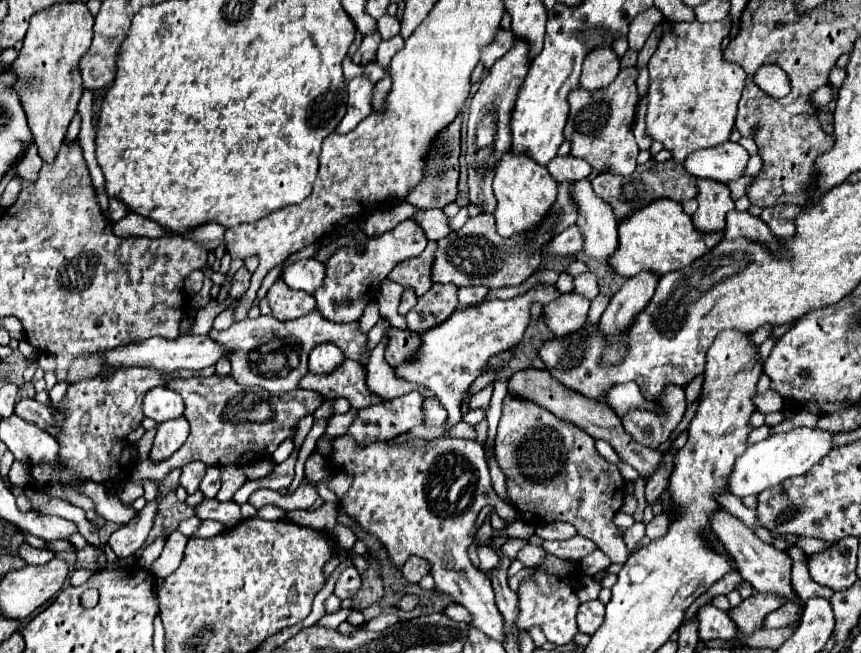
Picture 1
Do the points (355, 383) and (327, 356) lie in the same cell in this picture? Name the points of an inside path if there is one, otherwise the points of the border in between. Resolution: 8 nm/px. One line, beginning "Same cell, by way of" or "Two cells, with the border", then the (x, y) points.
Two cells, with the border (309, 372), (316, 374), (327, 374), (328, 372), (334, 371), (337, 367), (339, 367), (339, 365), (343, 363), (343, 361), (346, 358)

